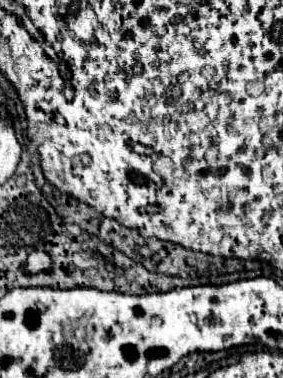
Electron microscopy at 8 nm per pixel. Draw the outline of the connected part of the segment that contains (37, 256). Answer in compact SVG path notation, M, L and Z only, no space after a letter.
M33 249L26 260L25 269L30 273L38 273L51 267L52 260L48 253Z

